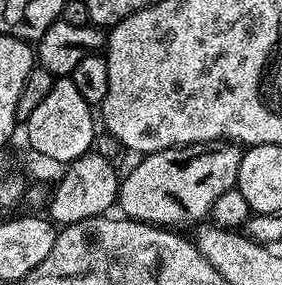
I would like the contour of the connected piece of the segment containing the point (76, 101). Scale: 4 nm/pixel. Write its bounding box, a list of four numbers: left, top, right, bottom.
[23,77,95,165]

